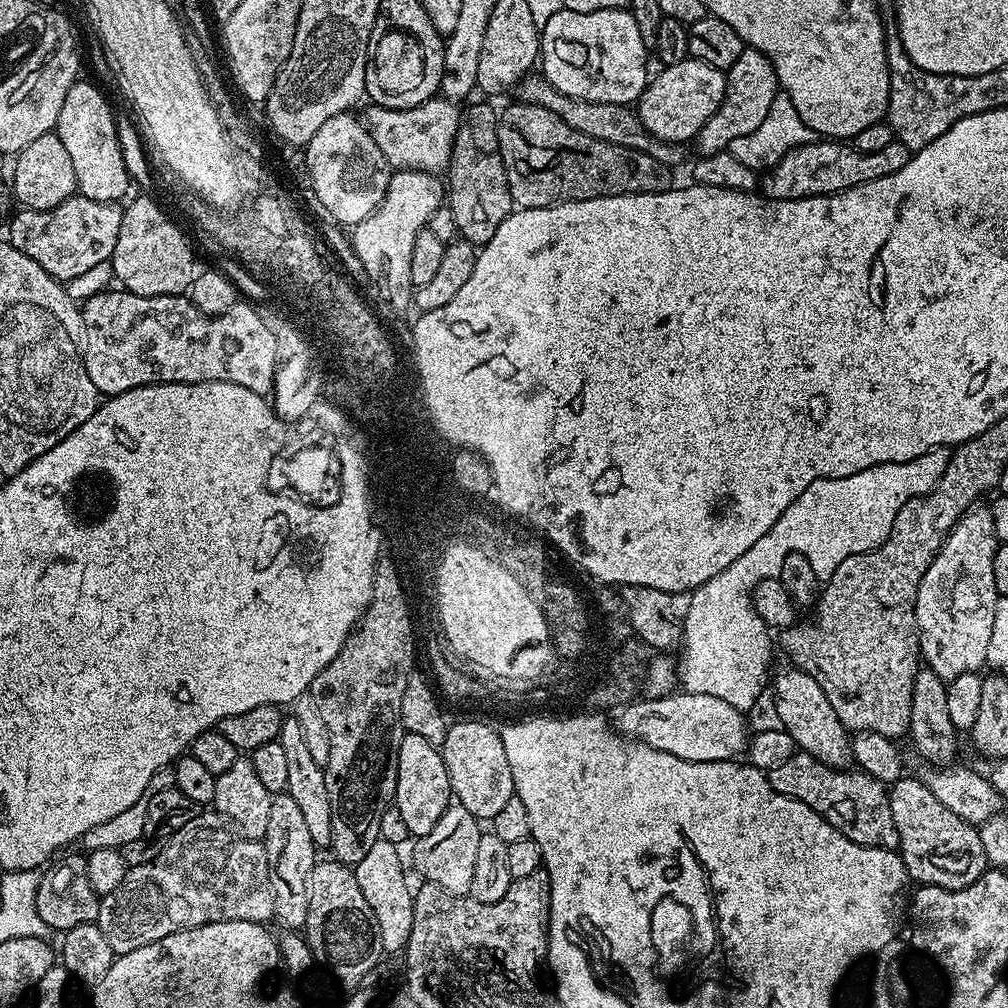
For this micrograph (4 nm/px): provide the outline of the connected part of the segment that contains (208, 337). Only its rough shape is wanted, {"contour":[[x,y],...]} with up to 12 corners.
{"contour":[[109,290],[83,301],[97,393],[234,382],[267,397],[251,303]]}

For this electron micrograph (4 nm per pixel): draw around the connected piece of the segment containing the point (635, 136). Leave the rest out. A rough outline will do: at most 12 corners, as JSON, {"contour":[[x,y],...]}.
{"contour":[[540,74],[515,95],[558,114],[566,126],[669,166],[685,145],[646,131],[627,104],[575,100]]}

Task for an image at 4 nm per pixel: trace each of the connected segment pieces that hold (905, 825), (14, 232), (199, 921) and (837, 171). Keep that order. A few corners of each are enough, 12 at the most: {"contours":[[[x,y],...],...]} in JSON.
{"contours":[[[923,779],[890,784],[917,885],[958,890],[989,867],[982,838]],[[119,203],[20,208],[8,243],[61,282],[111,261]],[[193,818],[101,896],[116,956],[273,919],[263,843]],[[820,138],[762,176],[770,200],[831,196],[902,170],[899,142],[862,154]]]}

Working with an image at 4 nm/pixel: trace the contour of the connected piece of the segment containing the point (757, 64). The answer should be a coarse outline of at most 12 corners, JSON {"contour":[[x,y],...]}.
{"contour":[[747,46],[727,68],[701,157],[757,130],[781,91],[770,58]]}

